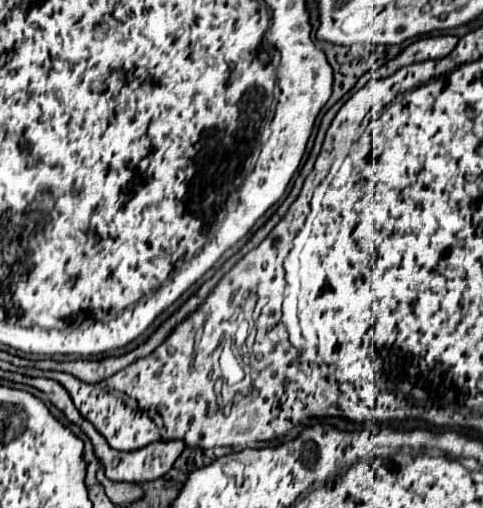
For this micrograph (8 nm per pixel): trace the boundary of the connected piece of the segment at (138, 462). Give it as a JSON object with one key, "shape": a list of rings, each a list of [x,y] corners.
{"shape":[[[155,442],[141,450],[117,452],[111,446],[93,448],[97,460],[101,462],[105,476],[115,482],[149,482],[167,474],[183,452],[183,442]]]}

